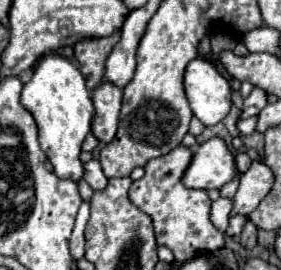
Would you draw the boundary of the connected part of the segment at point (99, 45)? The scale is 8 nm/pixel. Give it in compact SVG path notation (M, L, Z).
M120 30L106 38L84 38L78 44L74 44L74 54L80 64L80 72L86 78L88 90L94 90L102 76L104 76L104 64L110 56L114 44L120 40Z

